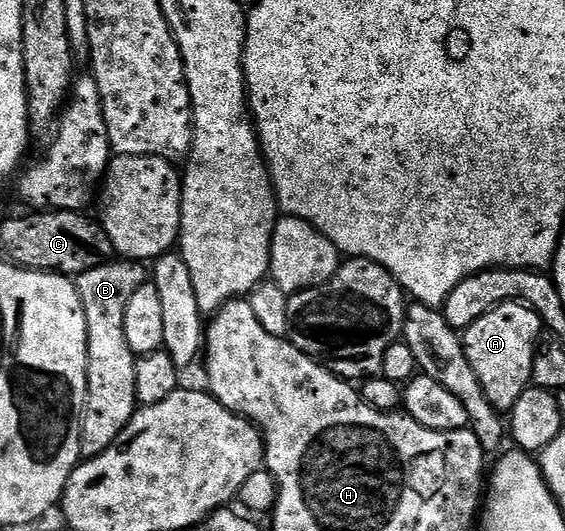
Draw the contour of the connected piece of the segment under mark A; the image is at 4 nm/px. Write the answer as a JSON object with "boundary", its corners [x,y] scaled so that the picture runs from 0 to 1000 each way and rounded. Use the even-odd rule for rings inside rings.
{"boundary":[[[890,569],[818,625],[825,678],[832,678],[832,693],[839,693],[846,723],[853,723],[853,738],[860,738],[860,753],[867,753],[878,772],[903,776],[910,761],[917,761],[917,746],[942,727],[945,670],[959,644],[956,621],[952,586],[924,569]]]}

